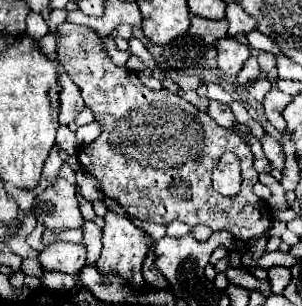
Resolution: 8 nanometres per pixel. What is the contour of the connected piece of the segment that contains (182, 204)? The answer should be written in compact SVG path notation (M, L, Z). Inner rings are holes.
M62 22L56 30L56 44L58 44L58 62L64 68L64 72L78 84L82 98L88 108L92 108L96 122L102 126L102 134L92 140L86 146L78 148L78 160L86 174L94 176L102 184L102 192L118 202L128 214L148 220L148 222L160 222L168 224L172 220L186 222L190 226L206 224L212 230L228 230L238 240L250 240L262 236L270 224L272 224L272 212L266 202L262 202L254 192L252 186L258 182L243 182L238 196L228 198L218 194L212 188L210 174L214 170L214 162L210 152L206 150L206 134L208 136L230 136L230 130L218 126L208 114L194 108L190 102L182 100L180 96L172 94L170 90L154 92L148 86L140 82L136 72L124 68L118 68L110 62L104 44L100 36L86 26L76 26L70 22Z

